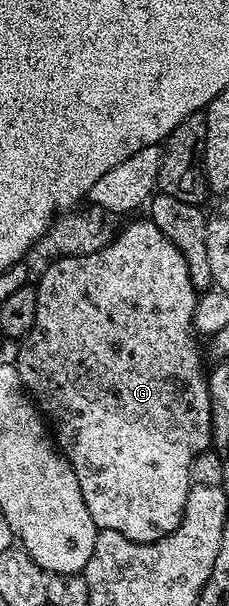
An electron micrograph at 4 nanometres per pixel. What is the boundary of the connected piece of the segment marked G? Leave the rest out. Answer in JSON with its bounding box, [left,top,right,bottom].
[16,217,212,543]

